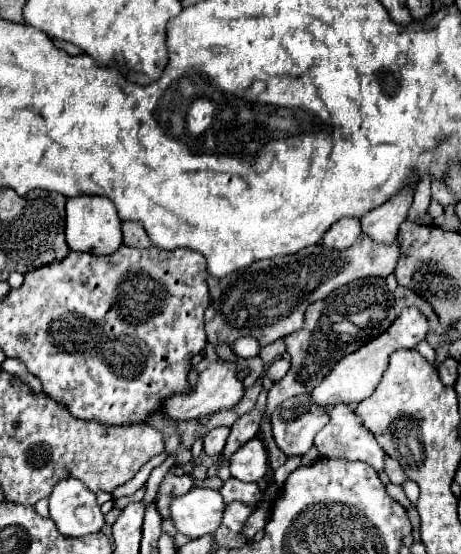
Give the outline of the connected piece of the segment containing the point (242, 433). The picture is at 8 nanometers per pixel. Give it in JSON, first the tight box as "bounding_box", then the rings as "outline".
{"bounding_box":[207,389,267,479],"outline":[[[263,389],[261,395],[259,395],[259,399],[257,399],[257,407],[255,407],[249,415],[243,415],[243,417],[239,417],[239,419],[235,421],[235,425],[231,427],[231,435],[229,435],[229,439],[227,439],[227,445],[225,445],[221,457],[219,457],[219,461],[213,463],[213,465],[209,467],[209,471],[207,471],[207,479],[217,477],[219,465],[221,465],[221,463],[229,463],[231,455],[233,455],[239,447],[243,447],[243,443],[251,441],[251,439],[259,433],[259,423],[261,423],[259,419],[261,419],[263,409],[265,409],[265,399],[267,399],[267,391]]]}

